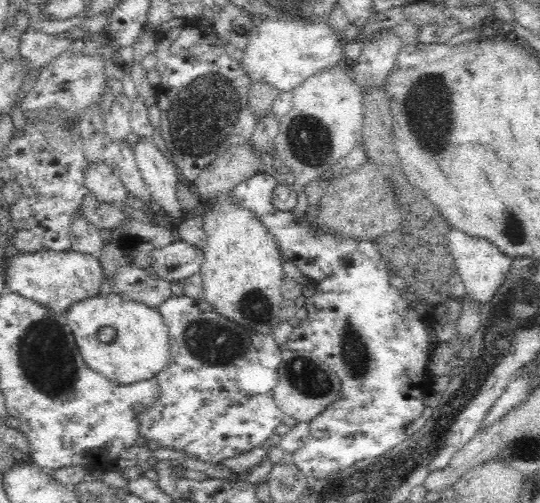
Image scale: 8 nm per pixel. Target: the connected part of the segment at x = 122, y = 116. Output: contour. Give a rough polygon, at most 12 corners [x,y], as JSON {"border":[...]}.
{"border":[[115,97],[104,119],[111,143],[131,135],[132,101]]}

